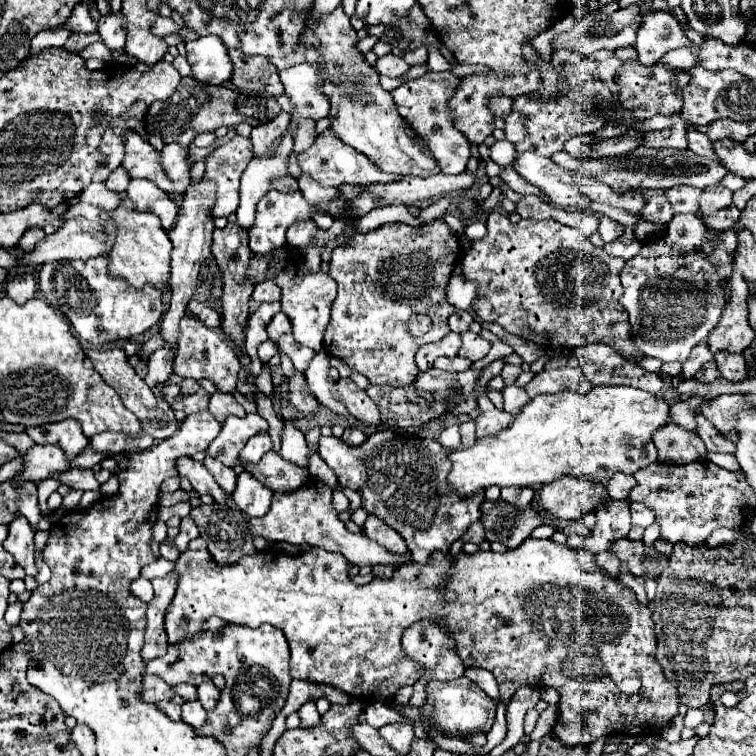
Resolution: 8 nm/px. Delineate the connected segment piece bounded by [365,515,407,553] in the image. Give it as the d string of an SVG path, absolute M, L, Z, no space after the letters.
M369 515L367 521L365 521L365 531L367 531L367 537L381 543L381 547L385 547L387 551L393 551L393 553L405 553L407 547L405 547L405 541L401 539L401 535L387 527L381 519Z

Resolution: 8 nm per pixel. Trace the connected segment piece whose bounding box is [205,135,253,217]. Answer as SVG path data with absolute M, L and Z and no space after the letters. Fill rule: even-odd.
M235 135L227 145L215 149L207 157L205 175L217 183L217 201L213 217L227 217L239 205L239 179L253 159L251 139Z

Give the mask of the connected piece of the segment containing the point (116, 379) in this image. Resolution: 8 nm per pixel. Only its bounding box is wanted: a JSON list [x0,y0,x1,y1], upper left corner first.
[85,349,179,441]

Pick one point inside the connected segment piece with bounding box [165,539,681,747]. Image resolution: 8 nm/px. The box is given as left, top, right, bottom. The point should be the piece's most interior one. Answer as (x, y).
(348, 636)

